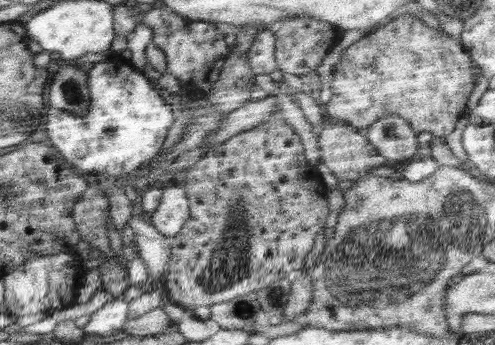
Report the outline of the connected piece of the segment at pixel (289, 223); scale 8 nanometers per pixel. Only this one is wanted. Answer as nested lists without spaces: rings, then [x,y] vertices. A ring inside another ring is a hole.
[[[275,112],[272,117],[257,125],[254,129],[236,134],[228,138],[222,145],[217,145],[211,149],[204,157],[201,157],[195,165],[189,167],[183,172],[181,181],[186,187],[186,194],[189,196],[190,201],[190,218],[182,229],[174,236],[174,247],[169,250],[170,257],[168,262],[168,269],[164,276],[165,279],[165,292],[168,294],[168,303],[183,307],[187,311],[192,311],[197,306],[209,306],[221,302],[232,300],[240,295],[257,293],[263,288],[270,286],[273,282],[279,281],[279,278],[287,276],[287,272],[291,270],[299,270],[304,265],[307,255],[313,248],[314,240],[318,232],[324,228],[325,220],[330,213],[330,208],[327,206],[327,199],[319,194],[309,194],[315,188],[311,188],[307,182],[301,182],[303,178],[307,178],[307,172],[311,170],[308,160],[305,160],[303,154],[303,143],[300,142],[299,136],[284,120],[284,115],[281,112]],[[241,282],[243,290],[237,290],[235,286]]]

